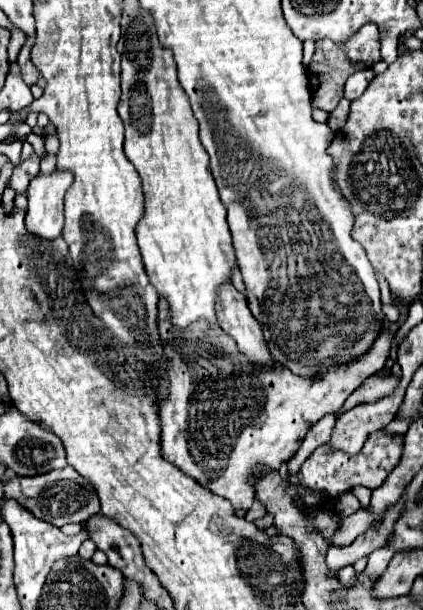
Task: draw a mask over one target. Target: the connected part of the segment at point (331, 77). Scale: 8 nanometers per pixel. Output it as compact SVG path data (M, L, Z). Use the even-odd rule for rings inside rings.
M374 23L364 25L360 31L356 31L348 41L344 43L334 43L328 39L322 39L316 43L316 53L308 65L310 73L310 89L312 89L312 107L322 109L322 111L332 111L336 109L338 101L344 95L344 83L346 79L362 69L370 69L374 63L378 63L380 57L380 35L378 27Z

